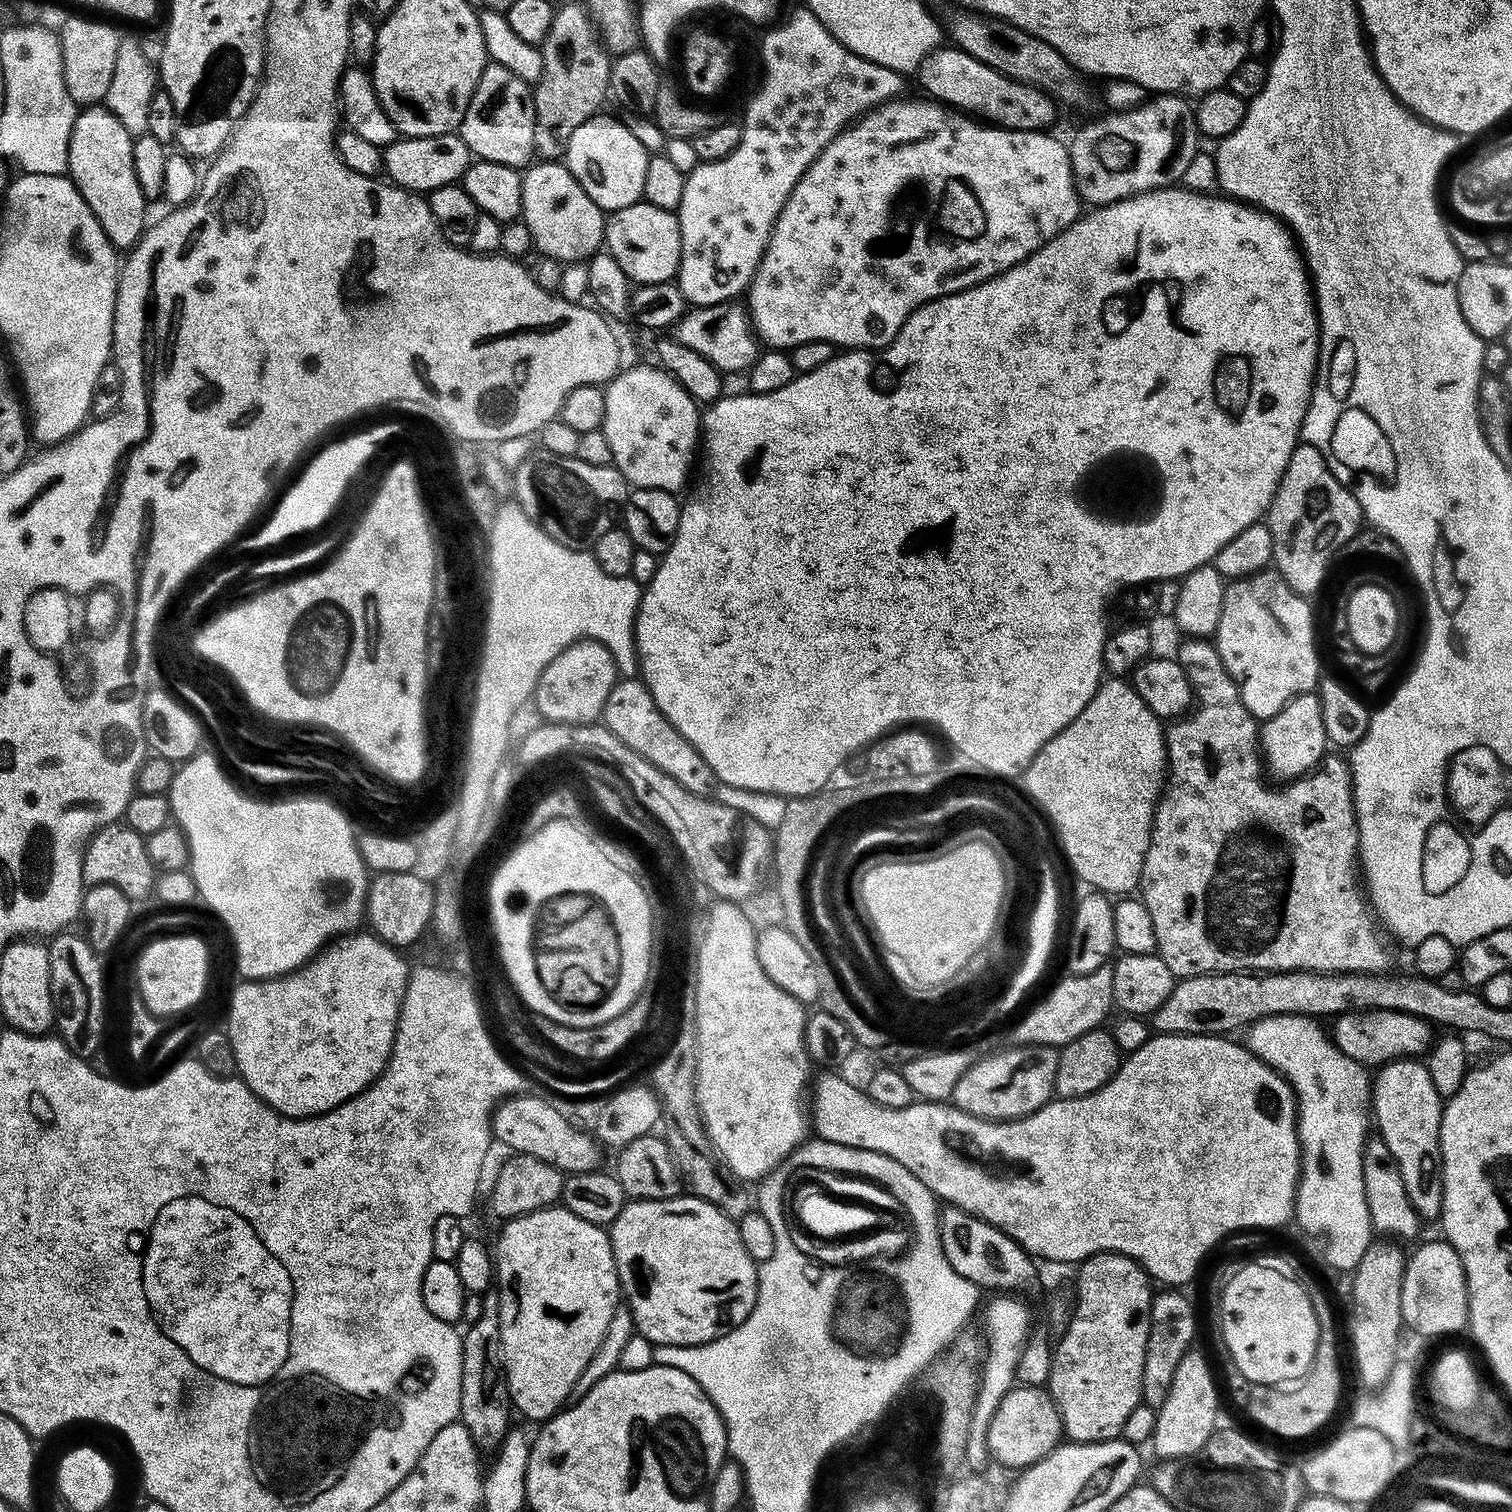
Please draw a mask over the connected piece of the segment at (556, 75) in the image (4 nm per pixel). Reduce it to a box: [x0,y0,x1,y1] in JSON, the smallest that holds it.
[532,3,612,162]

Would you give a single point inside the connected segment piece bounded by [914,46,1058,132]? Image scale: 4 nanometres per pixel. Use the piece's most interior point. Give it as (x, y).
(952, 77)

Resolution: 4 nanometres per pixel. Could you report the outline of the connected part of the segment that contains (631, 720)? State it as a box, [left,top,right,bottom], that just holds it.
[602,678,718,796]

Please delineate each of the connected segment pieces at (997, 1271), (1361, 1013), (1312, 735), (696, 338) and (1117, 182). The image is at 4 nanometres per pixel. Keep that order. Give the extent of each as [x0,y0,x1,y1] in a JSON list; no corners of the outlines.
[[940,1206,1036,1290],[1330,1008,1434,1066],[1258,691,1330,781],[674,302,762,374],[1068,94,1202,207]]

